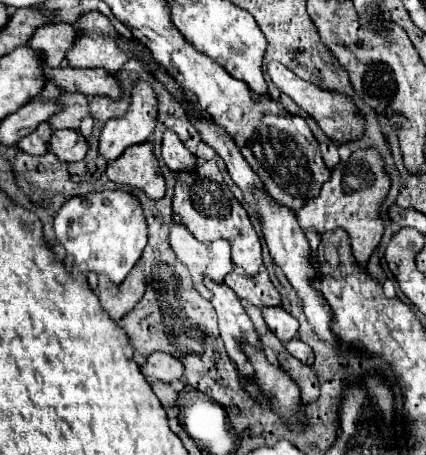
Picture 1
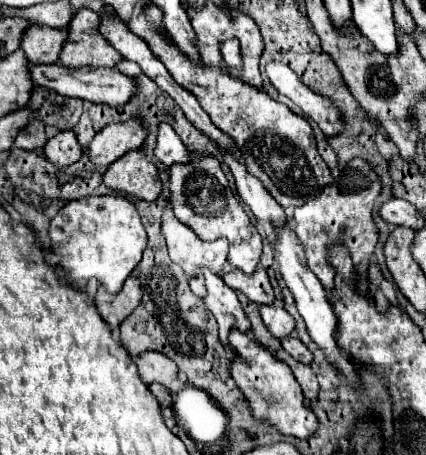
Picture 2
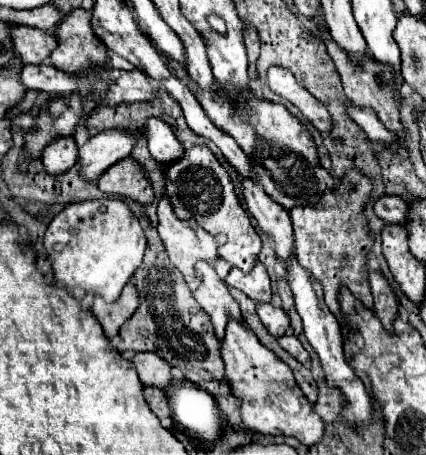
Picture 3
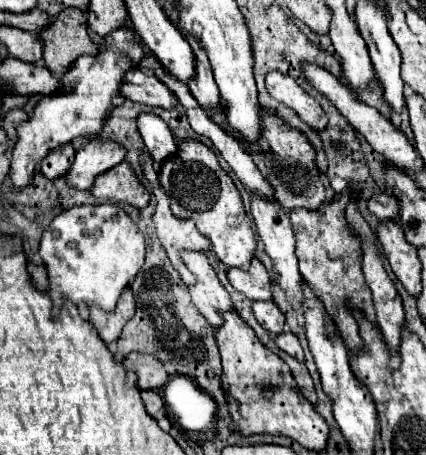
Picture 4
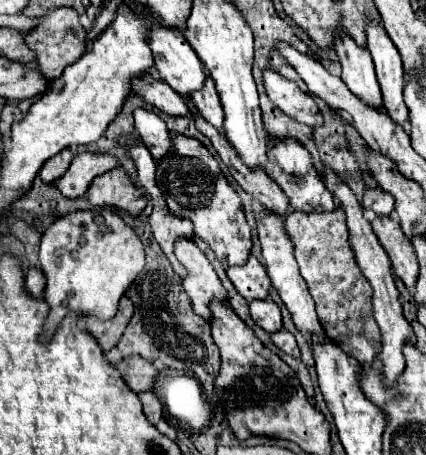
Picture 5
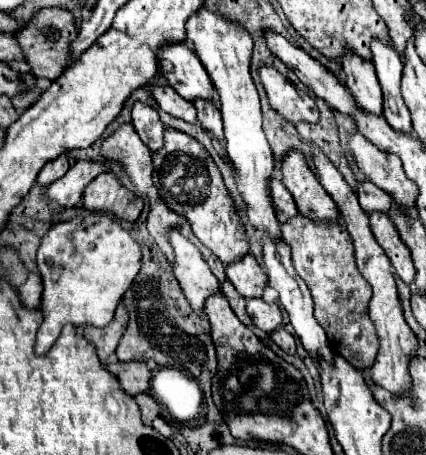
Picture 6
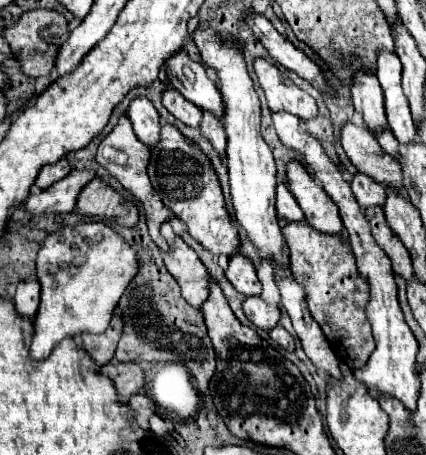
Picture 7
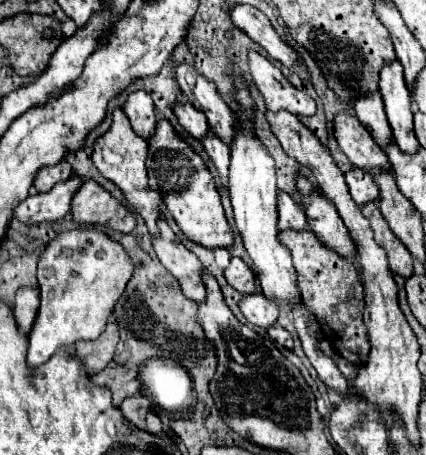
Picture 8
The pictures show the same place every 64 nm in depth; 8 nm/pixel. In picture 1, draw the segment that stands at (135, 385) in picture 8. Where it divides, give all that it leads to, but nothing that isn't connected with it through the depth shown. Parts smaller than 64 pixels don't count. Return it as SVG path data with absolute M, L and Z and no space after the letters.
M154 352L146 358L146 364L142 366L142 374L146 378L154 376L162 382L174 382L174 380L182 378L184 366L180 364L180 360L176 360L174 356L166 354L166 352Z

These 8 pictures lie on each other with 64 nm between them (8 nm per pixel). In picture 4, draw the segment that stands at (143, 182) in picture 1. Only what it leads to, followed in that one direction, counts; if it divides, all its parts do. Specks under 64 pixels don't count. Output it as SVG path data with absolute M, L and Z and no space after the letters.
M120 162L116 164L116 168L110 168L108 172L100 174L94 182L92 194L100 200L112 200L120 204L124 202L136 208L146 208L150 202L150 192L136 178L128 162Z

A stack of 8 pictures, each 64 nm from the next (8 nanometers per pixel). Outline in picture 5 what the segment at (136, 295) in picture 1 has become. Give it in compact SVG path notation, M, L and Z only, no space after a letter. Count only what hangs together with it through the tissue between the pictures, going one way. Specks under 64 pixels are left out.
M122 296L118 312L112 320L96 320L96 316L88 316L86 330L98 340L98 344L104 348L104 352L108 352L110 348L114 348L118 344L130 318L132 318L132 302L128 300L128 296Z

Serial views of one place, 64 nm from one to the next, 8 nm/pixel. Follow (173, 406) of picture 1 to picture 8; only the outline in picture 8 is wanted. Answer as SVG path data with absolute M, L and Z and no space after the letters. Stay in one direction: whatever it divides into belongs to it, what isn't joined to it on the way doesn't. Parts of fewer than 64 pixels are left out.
M132 396L132 398L126 398L120 406L120 410L124 412L124 416L136 424L138 428L146 428L146 414L150 412L150 400L146 396Z

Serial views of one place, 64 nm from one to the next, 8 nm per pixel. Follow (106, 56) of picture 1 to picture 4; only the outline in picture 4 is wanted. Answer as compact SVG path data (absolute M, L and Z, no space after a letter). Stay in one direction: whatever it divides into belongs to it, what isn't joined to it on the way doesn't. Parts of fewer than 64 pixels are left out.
M68 8L60 12L52 24L40 32L44 40L44 62L54 76L64 76L72 64L84 54L100 52L98 44L88 34L86 12Z

